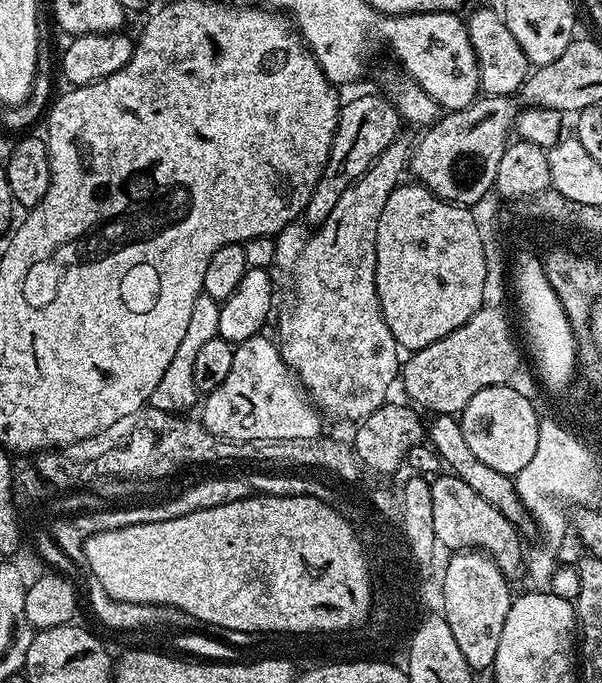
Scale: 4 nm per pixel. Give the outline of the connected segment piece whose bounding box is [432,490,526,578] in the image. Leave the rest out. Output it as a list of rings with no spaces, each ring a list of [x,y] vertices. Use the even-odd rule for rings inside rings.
[[[467,490],[460,492],[433,491],[434,534],[437,545],[444,544],[451,550],[479,550],[495,562],[498,570],[505,576],[515,577],[516,571],[521,571],[526,560],[526,552],[520,549],[521,533],[509,520],[502,518],[482,494],[474,494]]]

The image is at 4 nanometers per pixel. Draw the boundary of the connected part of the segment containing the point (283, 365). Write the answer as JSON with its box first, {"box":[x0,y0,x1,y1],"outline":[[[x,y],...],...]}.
{"box":[198,334,321,440],"outline":[[[261,334],[246,342],[235,345],[232,353],[234,363],[230,366],[230,375],[226,382],[218,386],[218,390],[207,393],[199,405],[198,419],[210,434],[223,440],[314,440],[321,435],[321,413],[309,399],[308,393],[300,381],[293,375],[275,339],[267,340],[267,335]]]}

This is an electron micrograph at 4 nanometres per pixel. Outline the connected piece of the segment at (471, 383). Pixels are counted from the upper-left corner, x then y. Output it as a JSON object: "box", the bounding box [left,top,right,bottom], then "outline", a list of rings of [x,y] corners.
{"box":[402,306,520,416],"outline":[[[491,306],[479,308],[470,322],[446,334],[446,338],[438,338],[438,342],[419,348],[407,358],[409,360],[405,359],[402,364],[407,399],[425,413],[448,416],[463,412],[478,390],[508,384],[520,364],[511,322],[502,309]]]}

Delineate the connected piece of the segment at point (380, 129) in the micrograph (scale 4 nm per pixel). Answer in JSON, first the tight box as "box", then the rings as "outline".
{"box":[303,95,402,226],"outline":[[[383,95],[380,96],[360,96],[341,107],[328,161],[318,178],[318,186],[314,186],[314,194],[310,194],[310,202],[304,208],[303,219],[312,223],[309,225],[319,226],[323,223],[347,188],[355,184],[379,155],[401,135],[402,121],[396,105]]]}

